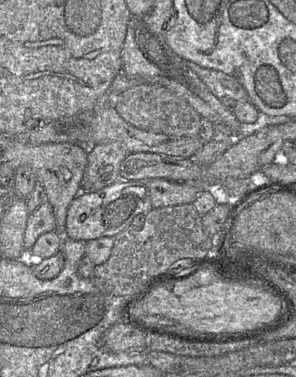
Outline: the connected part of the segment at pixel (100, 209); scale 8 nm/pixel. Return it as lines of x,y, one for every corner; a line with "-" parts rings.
118,180
94,193
80,192
71,202
66,216
64,237
75,241
90,241
101,237
115,237
139,214
153,209
146,182

